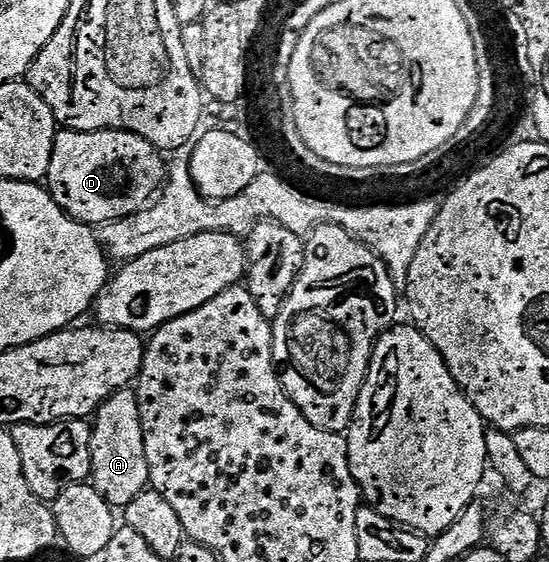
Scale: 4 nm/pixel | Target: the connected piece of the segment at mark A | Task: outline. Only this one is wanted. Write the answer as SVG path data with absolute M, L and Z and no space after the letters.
M121 390L114 393L95 413L90 480L107 504L116 510L127 508L134 498L138 498L138 494L149 487L146 446L142 438L142 422L135 391Z

